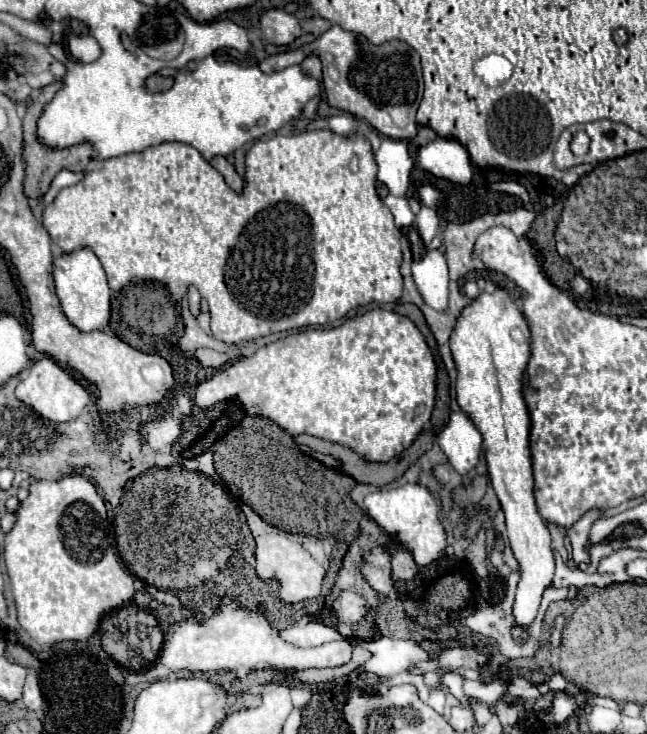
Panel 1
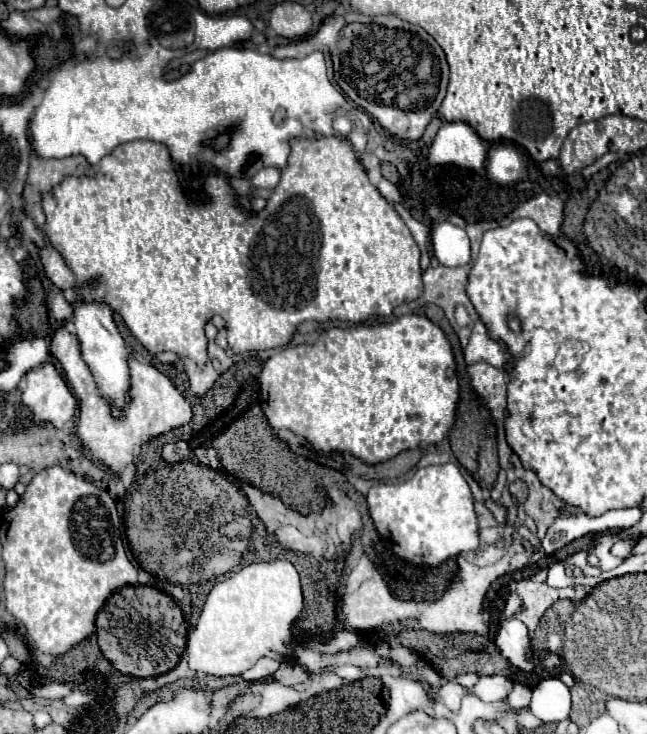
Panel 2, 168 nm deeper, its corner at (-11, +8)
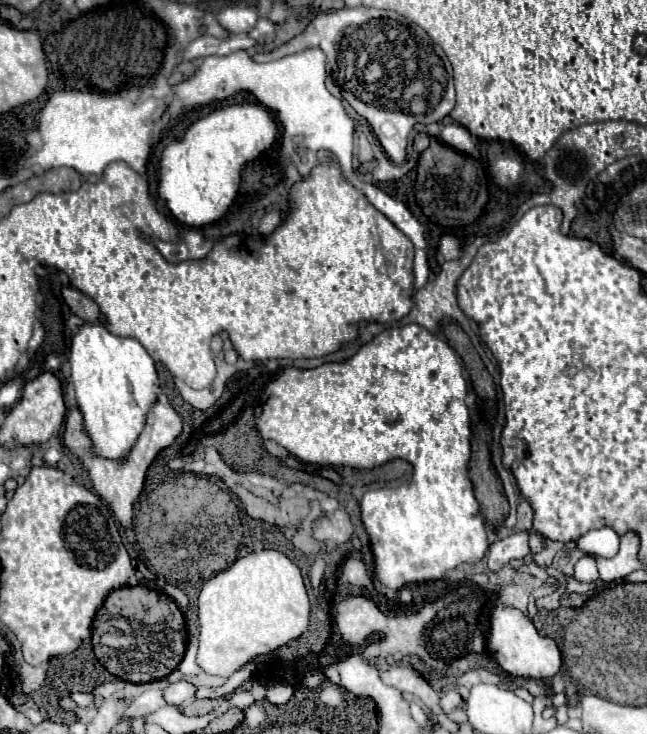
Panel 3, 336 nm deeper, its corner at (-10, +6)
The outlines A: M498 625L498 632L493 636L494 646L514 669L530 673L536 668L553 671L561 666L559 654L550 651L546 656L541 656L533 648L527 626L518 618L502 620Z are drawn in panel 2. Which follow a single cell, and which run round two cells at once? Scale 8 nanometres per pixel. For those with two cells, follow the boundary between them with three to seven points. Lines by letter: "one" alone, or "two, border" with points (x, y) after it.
A: one

